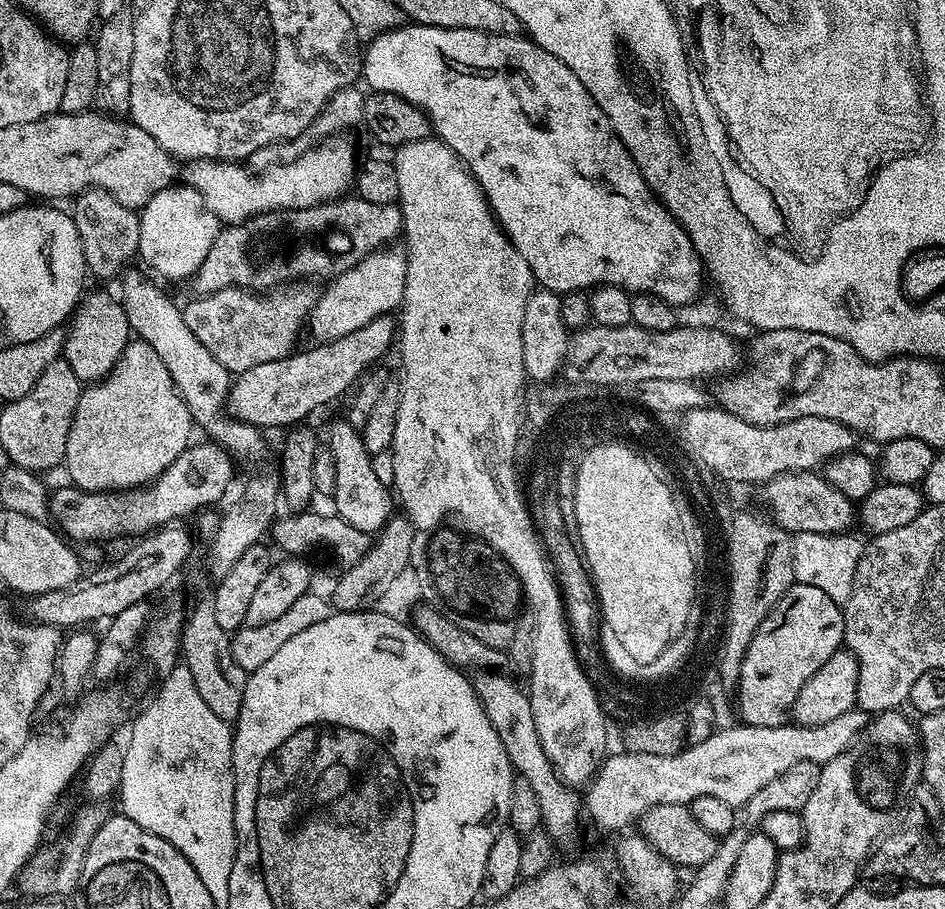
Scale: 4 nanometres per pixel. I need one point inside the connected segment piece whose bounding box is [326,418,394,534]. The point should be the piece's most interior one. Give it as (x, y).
(362, 501)

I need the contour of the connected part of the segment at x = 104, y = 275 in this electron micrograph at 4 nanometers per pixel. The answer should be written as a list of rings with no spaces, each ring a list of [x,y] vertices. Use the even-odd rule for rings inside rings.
[[[85,188],[83,192],[75,197],[76,205],[70,208],[72,221],[76,224],[76,228],[80,231],[81,237],[89,238],[92,236],[92,244],[84,249],[84,263],[87,271],[92,272],[102,279],[108,280],[119,277],[125,271],[128,259],[137,255],[137,244],[140,234],[140,217],[135,211],[126,206],[122,206],[122,202],[118,202],[118,198],[111,196],[106,190],[101,188]]]

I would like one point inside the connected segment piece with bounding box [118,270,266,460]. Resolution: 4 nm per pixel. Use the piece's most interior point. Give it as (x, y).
(202, 381)

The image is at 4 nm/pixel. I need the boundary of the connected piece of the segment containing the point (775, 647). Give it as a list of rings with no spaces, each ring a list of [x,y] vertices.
[[[793,583],[792,587],[784,589],[784,597],[779,602],[773,604],[771,612],[768,613],[765,620],[760,621],[758,630],[754,634],[752,640],[747,641],[748,652],[745,654],[744,661],[741,664],[740,682],[738,687],[738,695],[740,694],[740,716],[745,725],[748,726],[762,726],[763,728],[778,728],[781,724],[789,719],[792,704],[798,698],[800,687],[809,680],[819,668],[826,663],[826,661],[834,655],[834,653],[841,651],[844,644],[844,613],[841,605],[836,604],[826,594],[822,594],[822,590],[818,590],[818,586],[806,586],[805,584]]]

